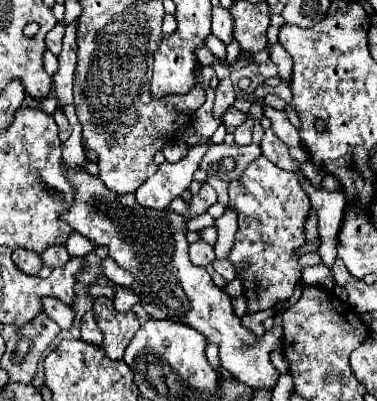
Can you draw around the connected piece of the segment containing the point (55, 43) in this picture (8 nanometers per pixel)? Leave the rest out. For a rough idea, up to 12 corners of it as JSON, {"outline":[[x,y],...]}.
{"outline":[[57,23],[45,37],[53,55],[61,51],[65,25]]}

